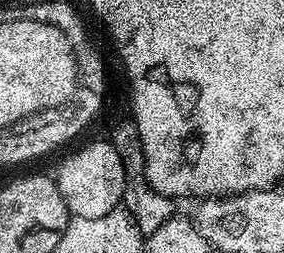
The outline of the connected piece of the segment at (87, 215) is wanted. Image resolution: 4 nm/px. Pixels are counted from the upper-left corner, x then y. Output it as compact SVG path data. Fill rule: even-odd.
M109 139L93 141L67 154L55 172L55 180L63 203L67 203L70 214L79 219L100 219L118 208L124 199L124 167Z

